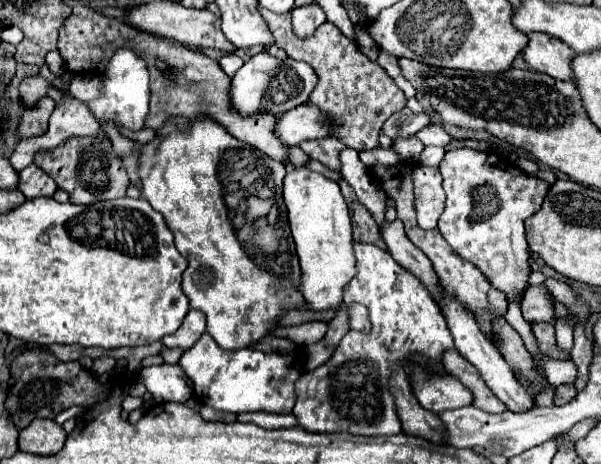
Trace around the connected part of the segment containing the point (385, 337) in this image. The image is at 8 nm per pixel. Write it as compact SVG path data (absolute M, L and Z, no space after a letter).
M354 242L354 252L358 274L346 288L346 302L360 302L370 310L372 330L368 334L356 332L354 337L350 330L326 364L306 372L296 382L298 400L294 414L300 426L310 432L348 432L360 436L398 434L402 426L388 386L392 364L406 366L414 352L440 362L442 354L454 348L454 340L440 306L414 274L404 270L378 246Z

